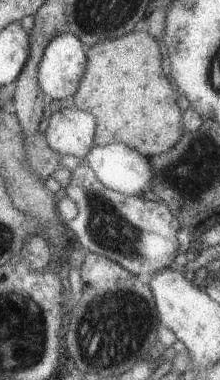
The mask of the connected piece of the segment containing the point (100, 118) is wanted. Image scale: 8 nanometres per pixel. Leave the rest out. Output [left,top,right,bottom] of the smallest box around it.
[72,32,183,158]

